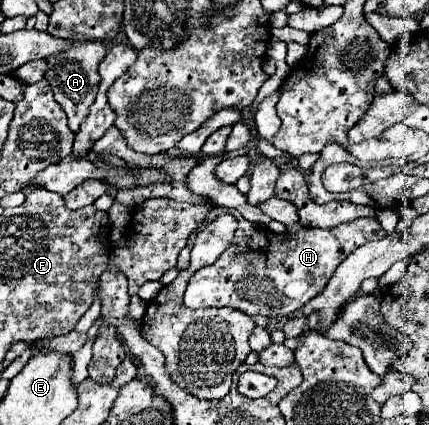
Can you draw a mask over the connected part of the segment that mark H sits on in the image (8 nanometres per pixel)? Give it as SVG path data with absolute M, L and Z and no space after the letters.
M215 207L203 222L208 225L223 213L231 213L238 221L233 245L211 265L199 269L185 291L185 305L191 309L199 307L233 307L247 315L265 317L287 317L299 311L309 299L319 295L333 271L359 245L383 239L387 233L381 229L377 219L353 219L331 229L303 227L297 233L272 233L243 219L235 209Z

